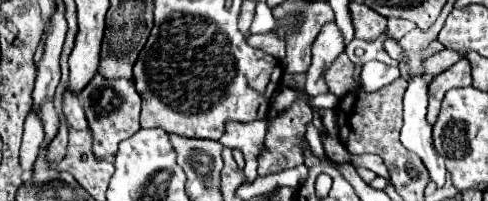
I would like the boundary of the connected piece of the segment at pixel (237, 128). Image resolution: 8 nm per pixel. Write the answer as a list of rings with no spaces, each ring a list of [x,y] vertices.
[[[269,108],[269,116],[265,116],[263,120],[253,120],[253,122],[233,122],[231,120],[231,122],[227,122],[227,130],[219,140],[227,148],[237,148],[243,152],[243,158],[245,158],[243,170],[245,170],[245,176],[249,178],[249,182],[253,182],[257,178],[257,160],[263,150],[267,126],[277,114],[279,114],[279,110]]]

